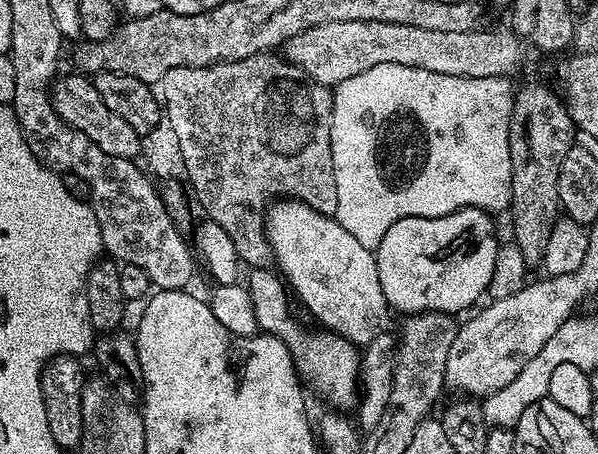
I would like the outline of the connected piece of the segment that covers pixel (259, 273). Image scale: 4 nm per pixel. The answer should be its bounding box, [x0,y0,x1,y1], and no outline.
[246,268,361,412]

